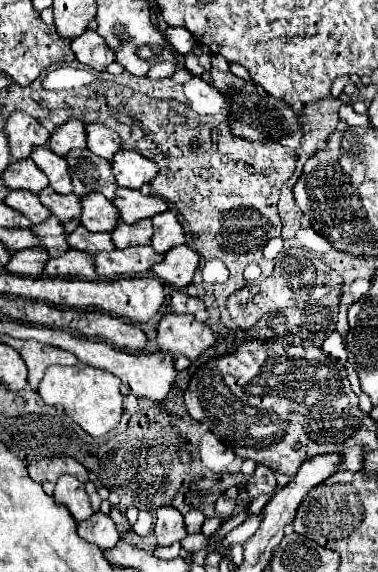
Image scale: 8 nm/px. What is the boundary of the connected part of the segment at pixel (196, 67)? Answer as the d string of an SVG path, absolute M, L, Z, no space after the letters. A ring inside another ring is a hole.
M185 53L185 63L183 63L183 67L185 67L189 73L193 73L195 77L199 77L199 79L211 83L211 75L209 75L209 71L203 69L203 67L199 65L199 57L197 57L195 53Z

